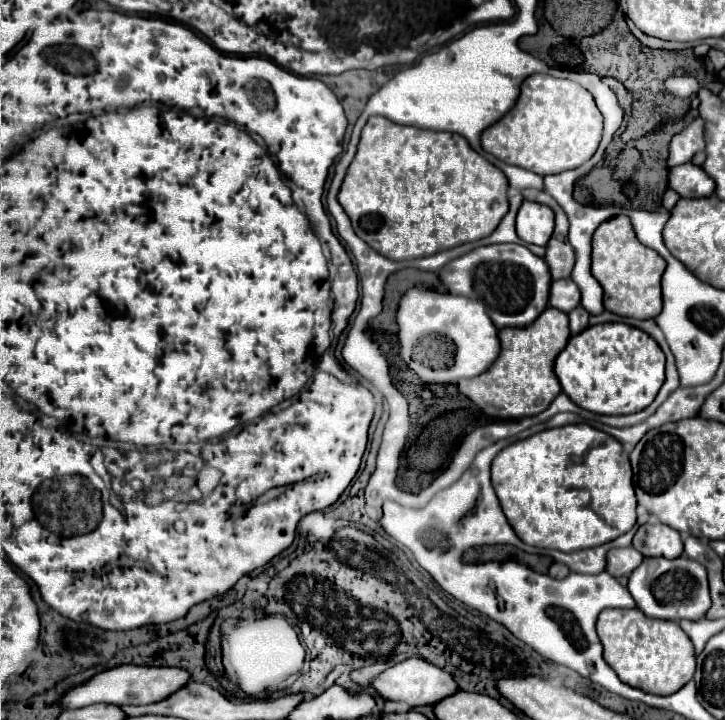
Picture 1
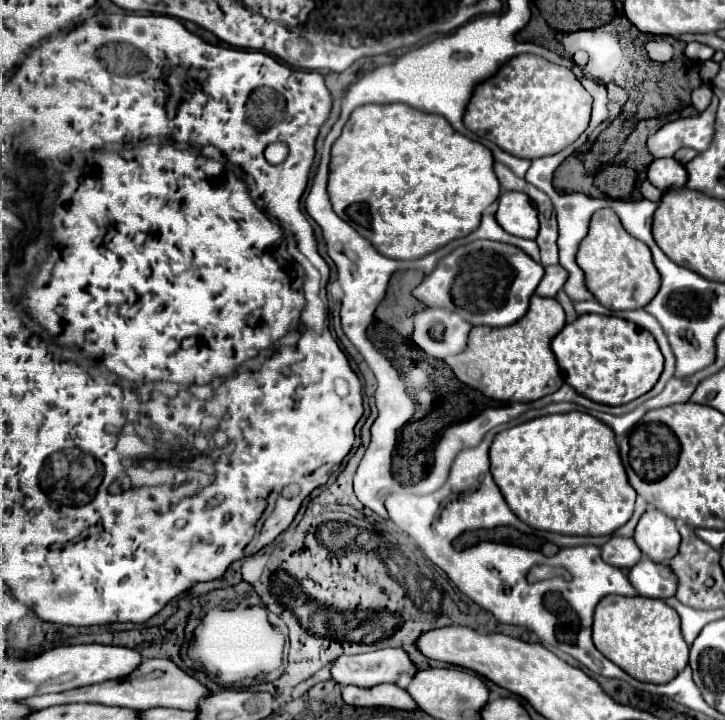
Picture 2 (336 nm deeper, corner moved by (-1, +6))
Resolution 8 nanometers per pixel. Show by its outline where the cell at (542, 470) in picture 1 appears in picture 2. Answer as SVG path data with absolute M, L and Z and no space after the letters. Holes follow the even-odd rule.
M584 412L550 414L496 434L490 448L492 476L510 510L536 530L566 536L606 536L624 526L632 512L636 492L622 466L614 432L600 420Z

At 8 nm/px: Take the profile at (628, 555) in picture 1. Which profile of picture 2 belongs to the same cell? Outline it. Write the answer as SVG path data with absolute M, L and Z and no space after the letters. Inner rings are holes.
M614 536L602 546L602 558L608 560L608 564L618 568L632 568L642 558L640 548L636 546L634 538Z

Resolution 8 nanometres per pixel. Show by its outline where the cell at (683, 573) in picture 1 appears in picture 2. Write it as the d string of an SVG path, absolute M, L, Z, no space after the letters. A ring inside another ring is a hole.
M642 558L630 572L628 578L632 586L638 590L638 594L648 598L672 598L678 590L678 578L674 578L674 572L668 564L652 562L650 558Z

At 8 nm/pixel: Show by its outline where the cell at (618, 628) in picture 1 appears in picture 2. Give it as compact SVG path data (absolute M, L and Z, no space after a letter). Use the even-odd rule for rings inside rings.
M604 596L594 612L594 646L636 680L666 684L688 664L688 646L680 634L678 614L664 600L646 596Z

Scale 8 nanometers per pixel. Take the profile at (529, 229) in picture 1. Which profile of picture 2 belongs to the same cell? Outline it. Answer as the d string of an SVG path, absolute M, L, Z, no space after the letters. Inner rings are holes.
M508 192L500 198L496 220L498 224L514 236L536 238L538 236L538 214L534 200L524 192Z

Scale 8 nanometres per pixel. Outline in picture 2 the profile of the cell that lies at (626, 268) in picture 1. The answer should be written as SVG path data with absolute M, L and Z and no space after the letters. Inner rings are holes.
M610 208L598 210L592 216L588 236L580 242L576 264L586 276L588 290L598 302L602 302L602 306L610 310L644 308L660 288L660 274L652 262L650 248L644 242L634 240Z

